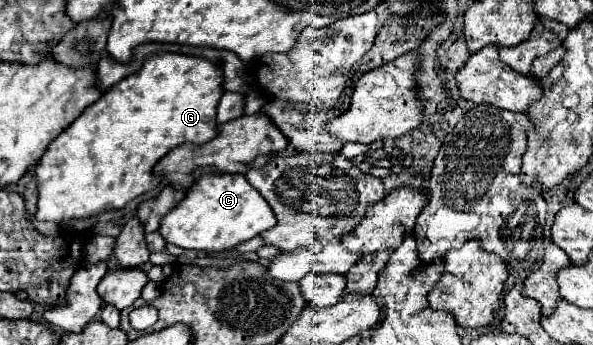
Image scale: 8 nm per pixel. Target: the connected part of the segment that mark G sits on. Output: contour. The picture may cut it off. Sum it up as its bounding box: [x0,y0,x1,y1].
[33,53,223,223]

